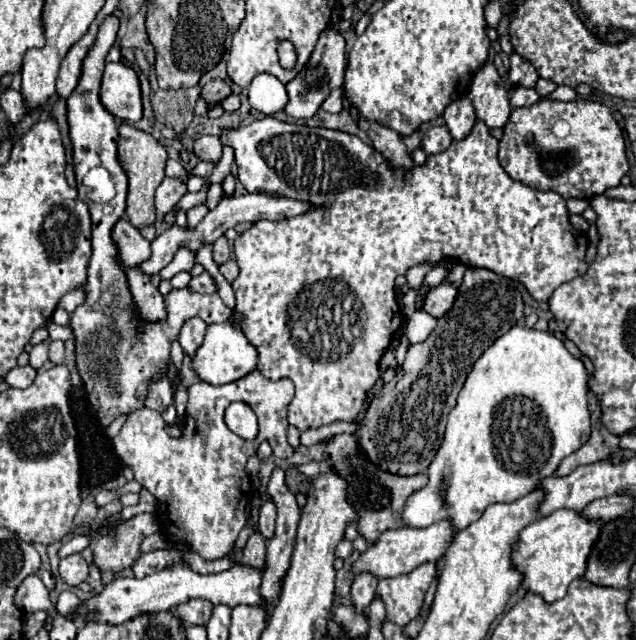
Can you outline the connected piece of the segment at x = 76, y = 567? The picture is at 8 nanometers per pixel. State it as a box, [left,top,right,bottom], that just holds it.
[59,554,89,586]

